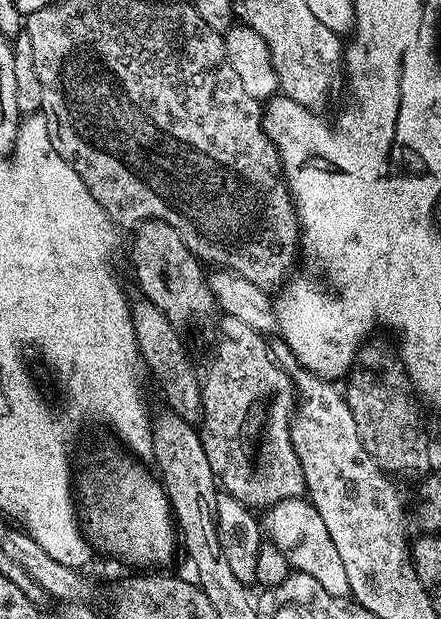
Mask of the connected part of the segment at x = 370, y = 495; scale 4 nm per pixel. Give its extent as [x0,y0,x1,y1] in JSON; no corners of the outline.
[269,335,413,581]

